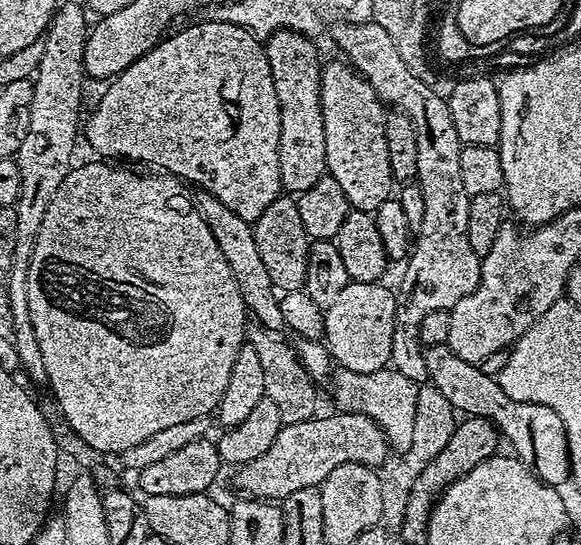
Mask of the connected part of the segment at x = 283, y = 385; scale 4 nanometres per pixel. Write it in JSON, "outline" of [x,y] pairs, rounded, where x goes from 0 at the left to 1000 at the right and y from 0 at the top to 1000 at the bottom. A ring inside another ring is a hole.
{"outline":[[[434,593],[423,604],[425,631],[444,644],[444,661],[451,664],[451,683],[458,717],[454,725],[478,745],[478,761],[485,761],[485,780],[499,776],[520,776],[527,769],[546,763],[544,750],[544,714],[546,701],[539,699],[537,690],[520,673],[516,653],[509,650],[509,635],[480,604],[460,604],[446,593]]]}

